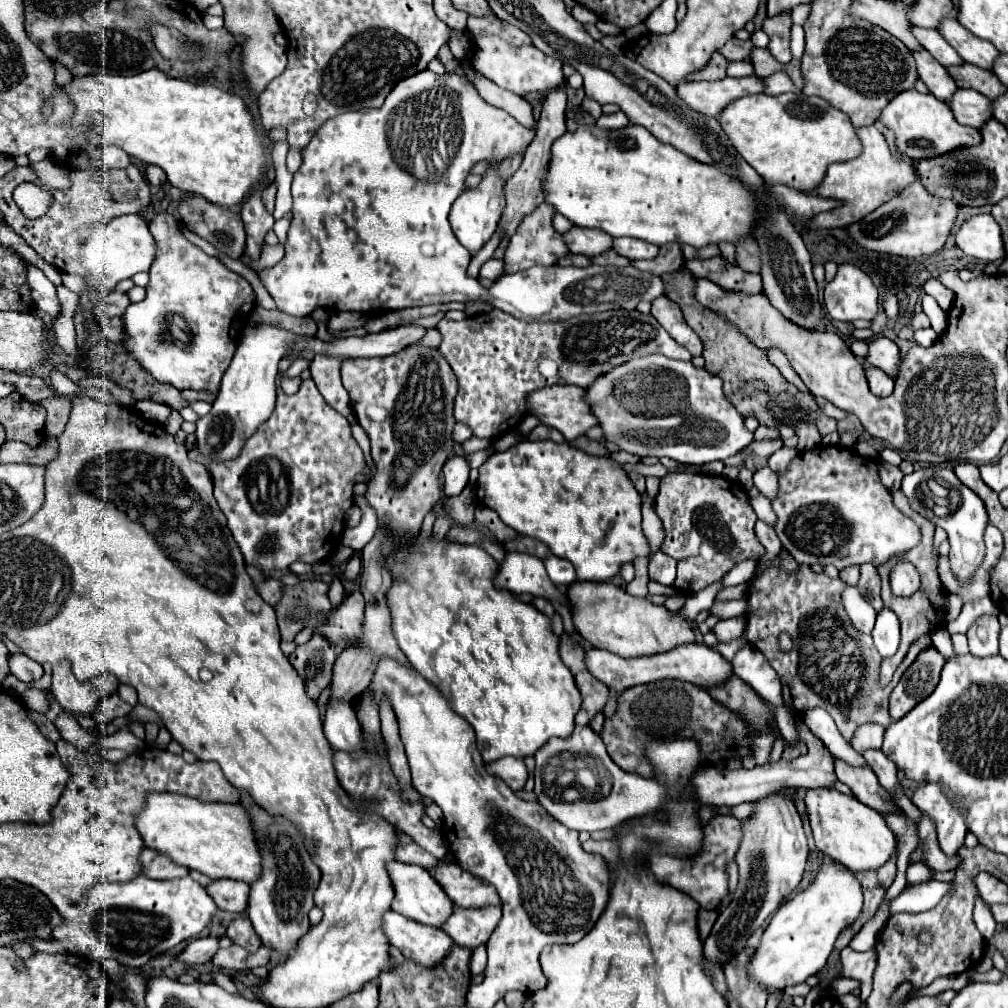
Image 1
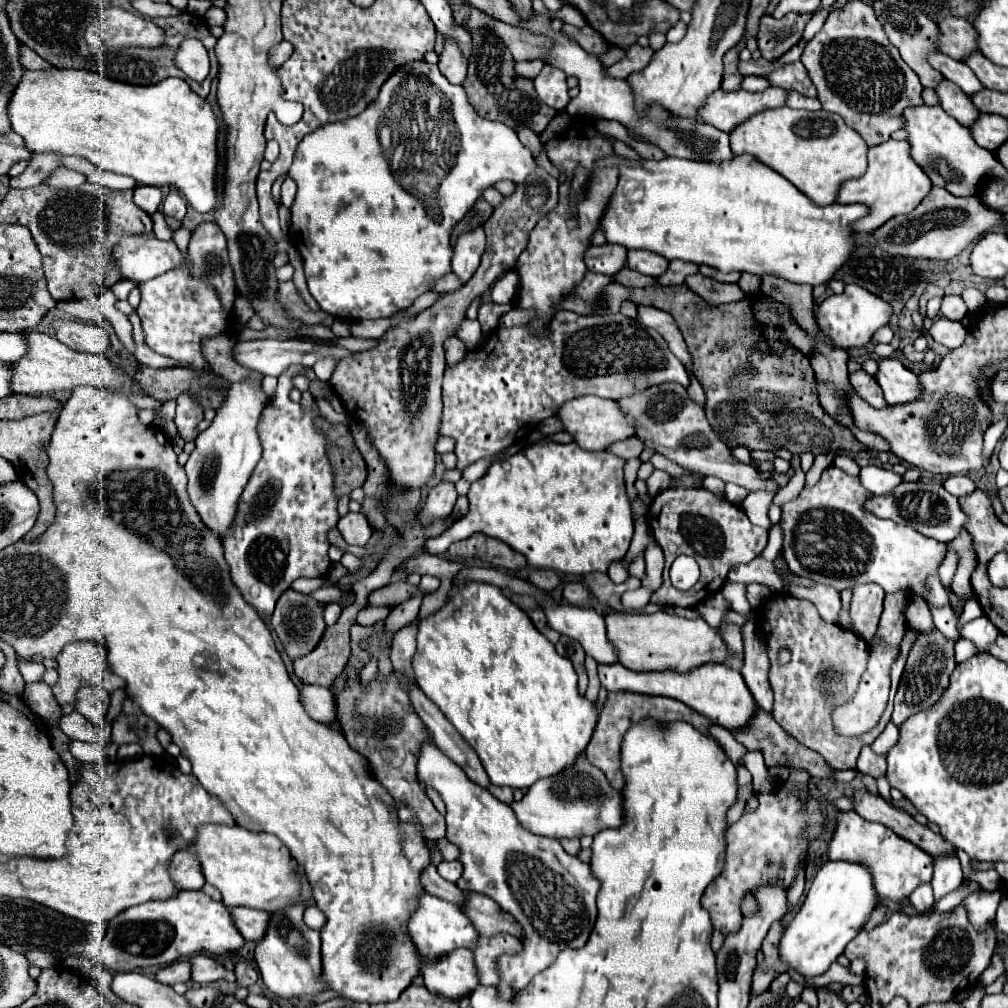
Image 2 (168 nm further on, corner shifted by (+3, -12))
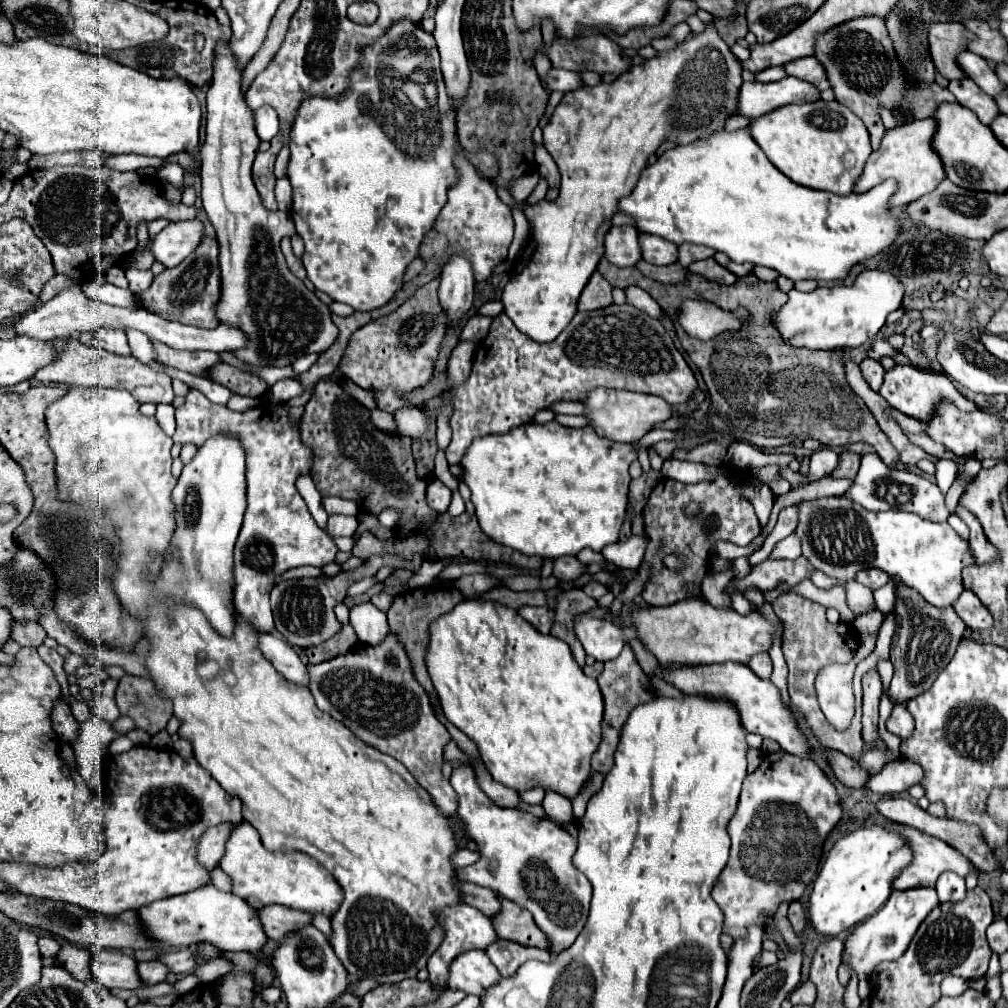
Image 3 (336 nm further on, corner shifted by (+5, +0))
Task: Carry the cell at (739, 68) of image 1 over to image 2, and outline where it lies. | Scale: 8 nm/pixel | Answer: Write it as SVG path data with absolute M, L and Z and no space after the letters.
M745 76L743 78L743 88L749 90L749 92L759 92L759 90L765 90L769 88L769 80L763 78L763 76Z

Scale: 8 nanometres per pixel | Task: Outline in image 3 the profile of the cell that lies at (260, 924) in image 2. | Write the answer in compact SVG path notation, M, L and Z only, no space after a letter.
M279 904L259 908L257 916L261 920L261 926L263 926L267 938L271 938L275 942L281 942L287 934L291 934L291 930L311 922L311 916L307 912L291 910L287 906L279 906Z

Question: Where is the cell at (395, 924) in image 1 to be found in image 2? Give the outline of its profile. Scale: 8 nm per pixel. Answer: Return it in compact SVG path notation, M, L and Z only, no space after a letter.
M465 948L453 950L433 964L421 958L421 976L429 992L437 992L451 1000L465 998L479 986L473 952Z

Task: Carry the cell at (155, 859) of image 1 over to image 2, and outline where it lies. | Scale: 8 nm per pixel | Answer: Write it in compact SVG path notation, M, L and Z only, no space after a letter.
M177 852L171 862L171 876L183 890L201 890L205 878L201 874L201 866L189 852Z

